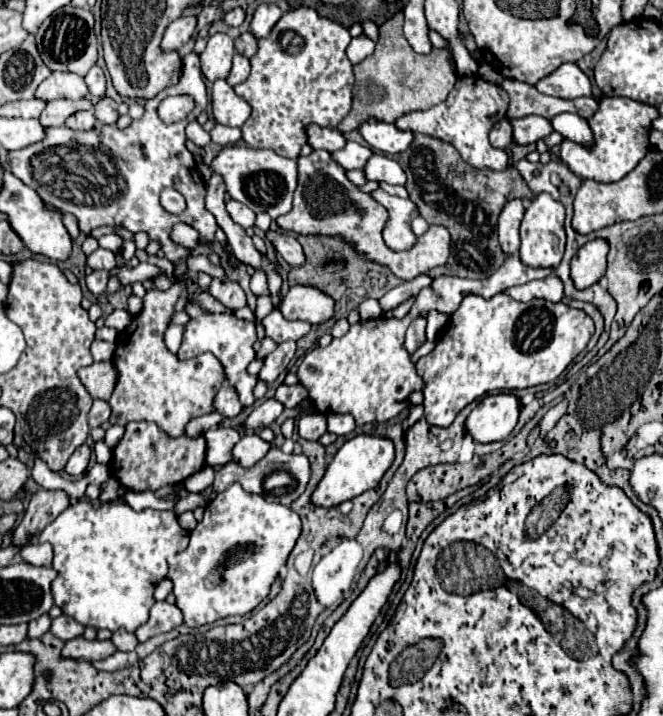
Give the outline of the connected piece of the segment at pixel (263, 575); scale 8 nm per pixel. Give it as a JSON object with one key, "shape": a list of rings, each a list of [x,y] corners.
{"shape":[[[232,484],[228,490],[220,492],[204,510],[202,522],[190,532],[190,544],[184,552],[176,554],[168,570],[168,578],[174,584],[176,606],[184,614],[184,624],[198,628],[212,624],[224,616],[248,614],[254,610],[268,594],[270,586],[278,578],[282,564],[286,564],[288,554],[292,552],[300,536],[300,516],[282,504],[266,502],[258,494],[248,494],[240,484]]]}

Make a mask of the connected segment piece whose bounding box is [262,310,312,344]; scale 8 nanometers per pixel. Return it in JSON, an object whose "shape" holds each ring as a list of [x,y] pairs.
{"shape":[[[272,310],[266,318],[264,318],[264,330],[266,336],[272,338],[274,342],[286,342],[286,340],[298,340],[302,336],[306,336],[312,328],[312,324],[302,322],[302,320],[286,320],[278,310]]]}

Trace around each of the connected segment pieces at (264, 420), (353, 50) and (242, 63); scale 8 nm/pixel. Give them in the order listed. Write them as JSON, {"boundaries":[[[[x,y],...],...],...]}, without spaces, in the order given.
{"boundaries":[[[[274,398],[262,402],[258,408],[254,408],[250,412],[250,416],[244,420],[244,428],[250,428],[250,430],[258,430],[258,428],[266,428],[270,426],[278,416],[280,412],[284,410],[284,406],[280,402],[276,402]]],[[[356,36],[356,38],[352,38],[352,42],[348,44],[346,56],[348,56],[348,60],[350,60],[352,64],[358,64],[358,62],[362,62],[366,56],[370,56],[372,52],[374,52],[374,42],[372,42],[370,38],[366,38],[366,36]]],[[[236,54],[234,56],[234,64],[232,64],[232,72],[226,78],[226,82],[230,86],[236,86],[236,84],[244,82],[248,78],[248,74],[250,74],[250,60],[246,56],[242,56],[242,54]]]]}

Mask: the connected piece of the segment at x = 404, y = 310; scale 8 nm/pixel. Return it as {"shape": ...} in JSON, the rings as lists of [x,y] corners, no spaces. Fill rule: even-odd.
{"shape":[[[412,296],[412,298],[408,298],[406,302],[402,302],[400,306],[396,306],[394,310],[388,310],[388,312],[384,312],[382,316],[384,316],[384,318],[404,318],[404,316],[410,312],[410,308],[414,306],[414,300],[416,300],[416,298]]]}

